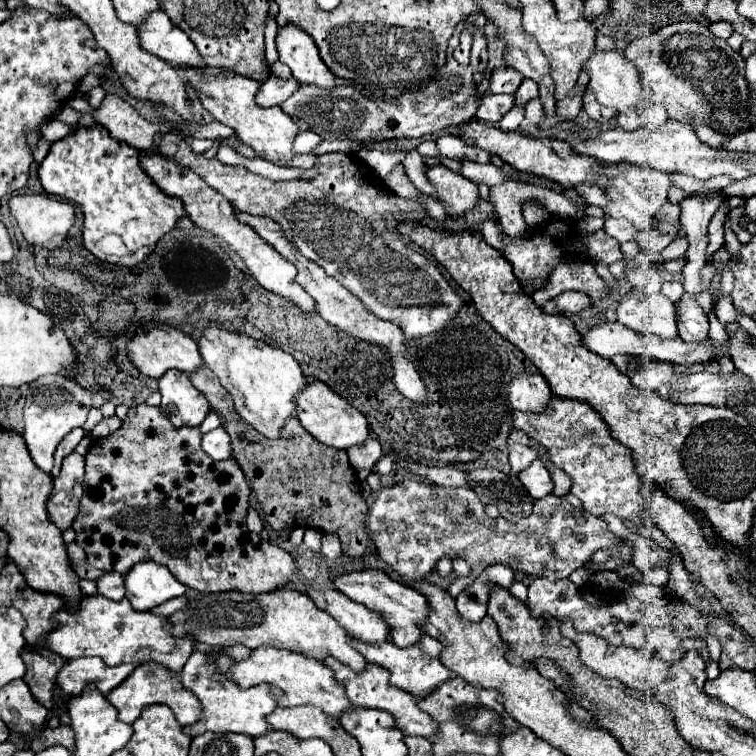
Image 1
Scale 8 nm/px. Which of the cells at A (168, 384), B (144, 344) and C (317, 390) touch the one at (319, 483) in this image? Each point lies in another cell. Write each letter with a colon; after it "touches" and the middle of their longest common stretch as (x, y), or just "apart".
A: touches (199, 390)
B: touches (196, 369)
C: touches (316, 438)

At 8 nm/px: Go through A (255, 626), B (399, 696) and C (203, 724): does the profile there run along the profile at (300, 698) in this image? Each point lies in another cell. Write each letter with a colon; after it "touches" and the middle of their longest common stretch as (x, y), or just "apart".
A: touches (289, 650)
B: touches (338, 683)
C: touches (249, 686)

